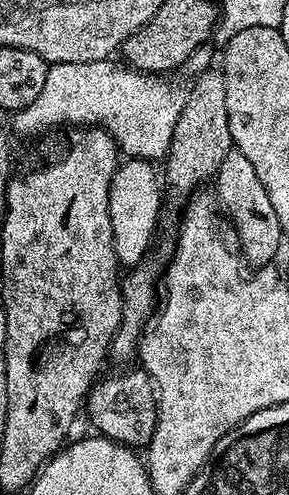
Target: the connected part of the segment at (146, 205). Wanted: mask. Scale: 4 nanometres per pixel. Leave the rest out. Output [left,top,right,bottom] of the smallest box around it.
[108,158,164,268]

